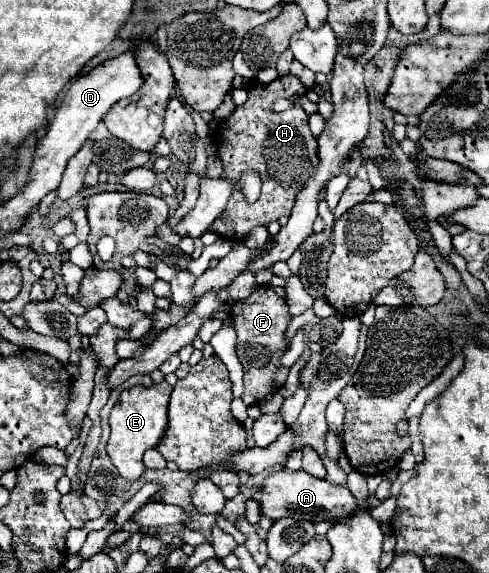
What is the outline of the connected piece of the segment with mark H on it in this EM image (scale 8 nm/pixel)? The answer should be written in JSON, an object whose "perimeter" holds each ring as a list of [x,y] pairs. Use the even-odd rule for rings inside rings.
{"perimeter":[[[283,75],[267,85],[253,85],[247,91],[249,99],[237,107],[219,127],[219,157],[223,161],[221,177],[237,183],[241,171],[253,169],[261,175],[263,189],[259,201],[253,205],[245,201],[241,191],[233,191],[219,221],[209,227],[209,231],[229,241],[243,241],[253,227],[269,225],[283,215],[291,215],[293,199],[297,197],[297,191],[301,191],[301,183],[309,179],[313,163],[317,163],[317,139],[309,131],[307,113],[303,107],[293,105],[283,113],[271,111],[273,101],[279,97],[293,99],[295,95],[305,95],[307,87],[301,83],[301,79],[295,75]]]}

